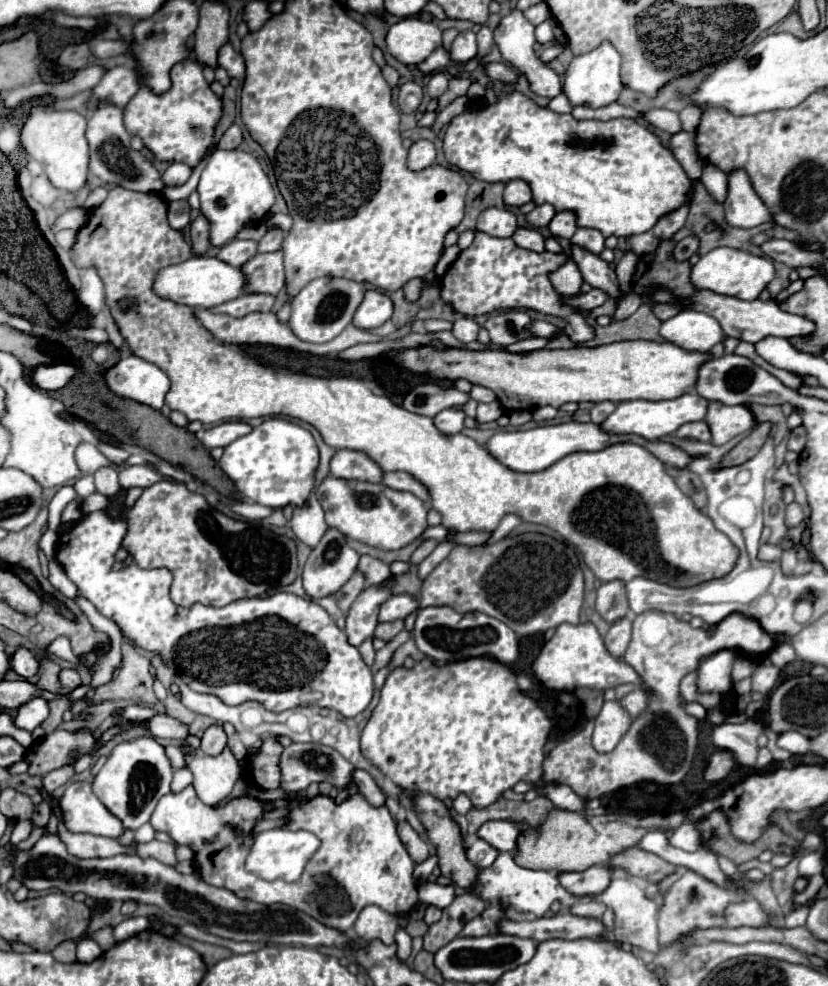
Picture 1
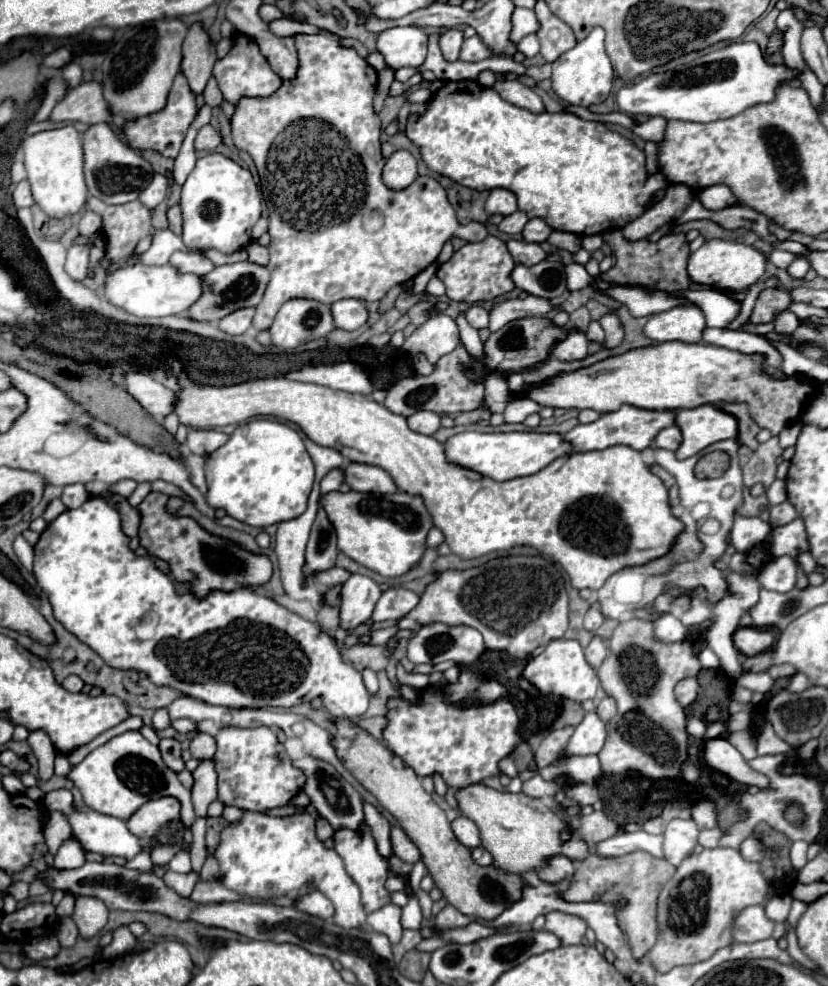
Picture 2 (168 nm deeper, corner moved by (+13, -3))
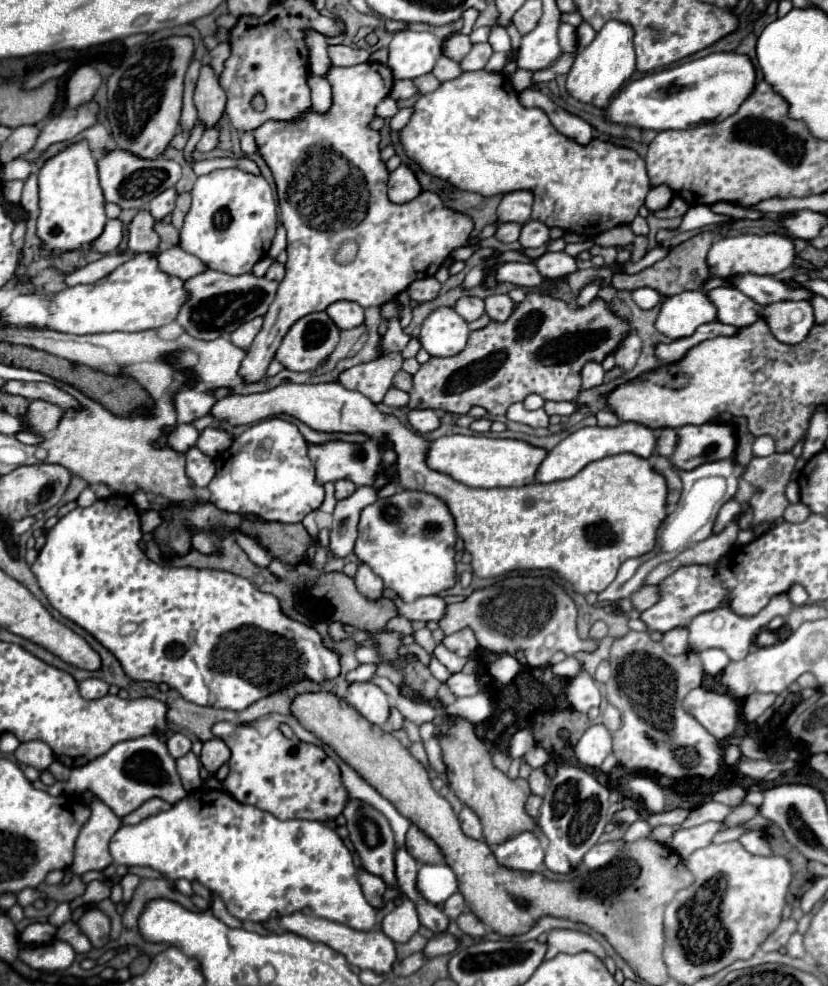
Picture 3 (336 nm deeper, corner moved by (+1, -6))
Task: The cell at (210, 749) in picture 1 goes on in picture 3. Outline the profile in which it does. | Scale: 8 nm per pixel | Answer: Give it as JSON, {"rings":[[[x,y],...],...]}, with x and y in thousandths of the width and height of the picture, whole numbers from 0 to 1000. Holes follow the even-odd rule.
{"rings":[[[255,748],[245,755],[245,763],[243,763],[243,775],[257,785],[264,777],[269,777],[277,771],[279,763],[274,759],[274,755],[267,748]]]}

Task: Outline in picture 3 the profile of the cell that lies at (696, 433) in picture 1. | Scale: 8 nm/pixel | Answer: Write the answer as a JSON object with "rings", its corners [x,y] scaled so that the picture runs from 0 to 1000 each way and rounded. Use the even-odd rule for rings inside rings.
{"rings":[[[801,434],[801,436],[796,436],[793,458],[798,462],[810,465],[813,458],[815,458],[815,454],[818,454],[818,446],[820,446],[820,442],[818,442],[818,436],[815,434]]]}

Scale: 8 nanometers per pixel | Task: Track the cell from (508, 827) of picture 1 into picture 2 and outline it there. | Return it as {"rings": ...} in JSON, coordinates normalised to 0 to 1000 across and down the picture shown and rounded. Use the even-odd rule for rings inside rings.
{"rings":[[[554,827],[554,829],[545,835],[545,839],[547,839],[550,849],[552,849],[562,859],[571,861],[571,859],[579,859],[579,857],[581,857],[576,837],[574,837],[569,831],[564,831],[562,827]]]}

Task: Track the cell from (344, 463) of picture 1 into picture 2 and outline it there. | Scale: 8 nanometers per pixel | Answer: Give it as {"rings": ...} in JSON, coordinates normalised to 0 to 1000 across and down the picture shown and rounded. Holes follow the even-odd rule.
{"rings":[[[402,476],[400,480],[395,480],[388,488],[388,500],[400,500],[400,498],[412,498],[412,500],[419,500],[424,498],[421,492],[417,492],[417,486],[414,486],[414,478],[412,476]]]}

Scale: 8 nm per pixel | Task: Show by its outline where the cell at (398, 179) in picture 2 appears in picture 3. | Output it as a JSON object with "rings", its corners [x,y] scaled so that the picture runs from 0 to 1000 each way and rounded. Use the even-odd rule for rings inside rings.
{"rings":[[[484,166],[479,172],[472,174],[470,178],[470,203],[472,205],[479,205],[479,207],[494,205],[501,199],[506,199],[506,195],[508,195],[508,187],[504,185],[501,174],[492,166]]]}

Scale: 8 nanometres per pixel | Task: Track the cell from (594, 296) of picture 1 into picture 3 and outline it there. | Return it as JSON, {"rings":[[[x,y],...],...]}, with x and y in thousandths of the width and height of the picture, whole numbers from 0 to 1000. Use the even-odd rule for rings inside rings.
{"rings":[[[607,298],[591,300],[586,304],[586,316],[591,318],[591,323],[595,327],[610,327],[620,318],[622,312],[624,312],[624,308],[615,300],[607,300]]]}

